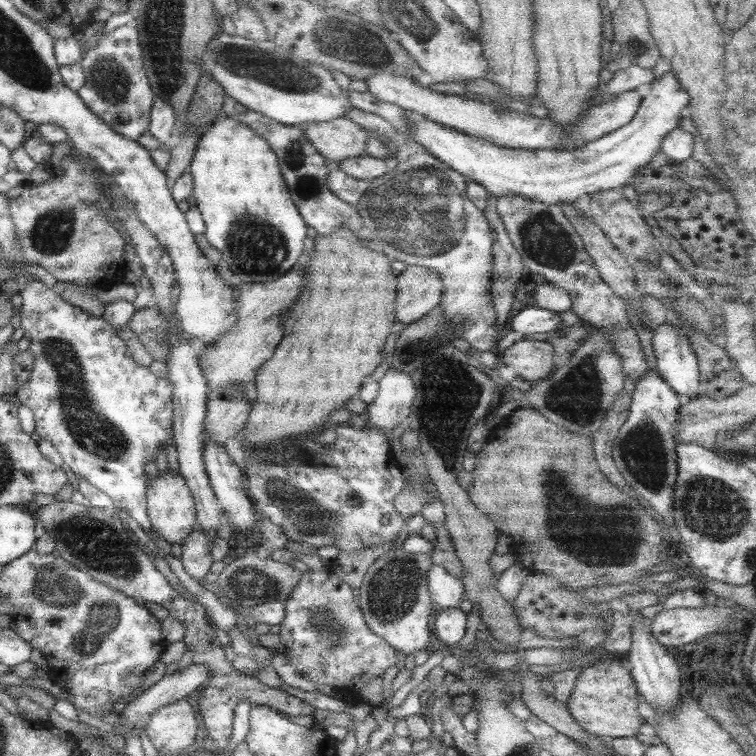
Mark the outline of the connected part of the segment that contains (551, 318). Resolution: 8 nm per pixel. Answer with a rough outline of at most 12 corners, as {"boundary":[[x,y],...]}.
{"boundary":[[528,306],[510,331],[544,334],[560,326],[559,313]]}

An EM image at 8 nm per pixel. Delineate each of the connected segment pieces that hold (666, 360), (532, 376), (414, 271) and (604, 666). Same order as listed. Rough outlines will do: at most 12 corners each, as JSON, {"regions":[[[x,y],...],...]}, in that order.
{"regions":[[[652,330],[662,379],[683,400],[701,393],[686,331]],[[518,337],[499,356],[520,380],[537,382],[554,368],[546,340]],[[438,272],[397,276],[396,321],[412,325],[440,305]],[[620,660],[579,674],[566,707],[600,738],[635,737],[634,679]]]}

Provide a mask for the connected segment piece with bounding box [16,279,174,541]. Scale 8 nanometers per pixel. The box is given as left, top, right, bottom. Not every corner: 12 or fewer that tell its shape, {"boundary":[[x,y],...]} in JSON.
{"boundary":[[30,281],[17,403],[75,476],[152,532],[172,382]]}

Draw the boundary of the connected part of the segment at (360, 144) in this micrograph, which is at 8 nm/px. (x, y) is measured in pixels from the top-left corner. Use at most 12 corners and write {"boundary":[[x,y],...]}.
{"boundary":[[346,117],[305,124],[325,160],[364,155],[370,136]]}

